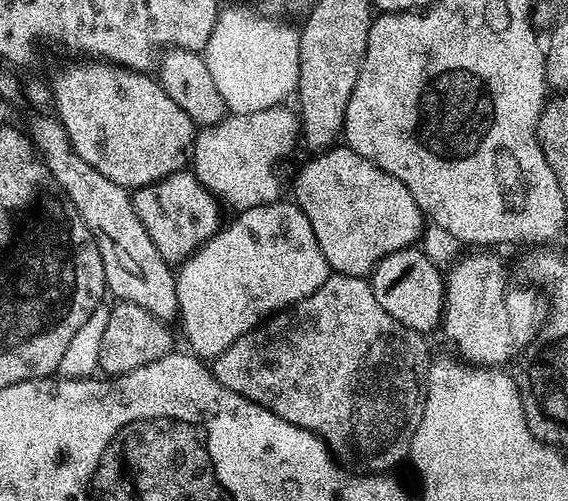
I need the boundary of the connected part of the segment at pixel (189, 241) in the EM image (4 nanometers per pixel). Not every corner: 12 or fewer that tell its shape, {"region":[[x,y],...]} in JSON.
{"region":[[191,171],[131,193],[169,263],[219,232],[220,202]]}

